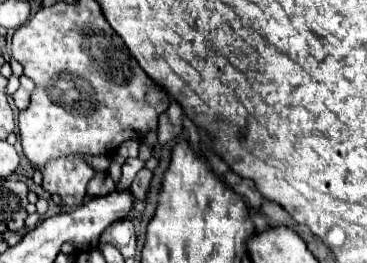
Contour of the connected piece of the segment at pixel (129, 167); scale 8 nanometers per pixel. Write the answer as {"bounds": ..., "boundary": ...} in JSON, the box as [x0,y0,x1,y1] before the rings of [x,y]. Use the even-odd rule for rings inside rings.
{"bounds":[116,159,144,191],"boundary":[[[128,159],[124,165],[122,165],[122,177],[116,185],[116,191],[126,191],[134,179],[134,175],[144,167],[144,161],[140,159]]]}

